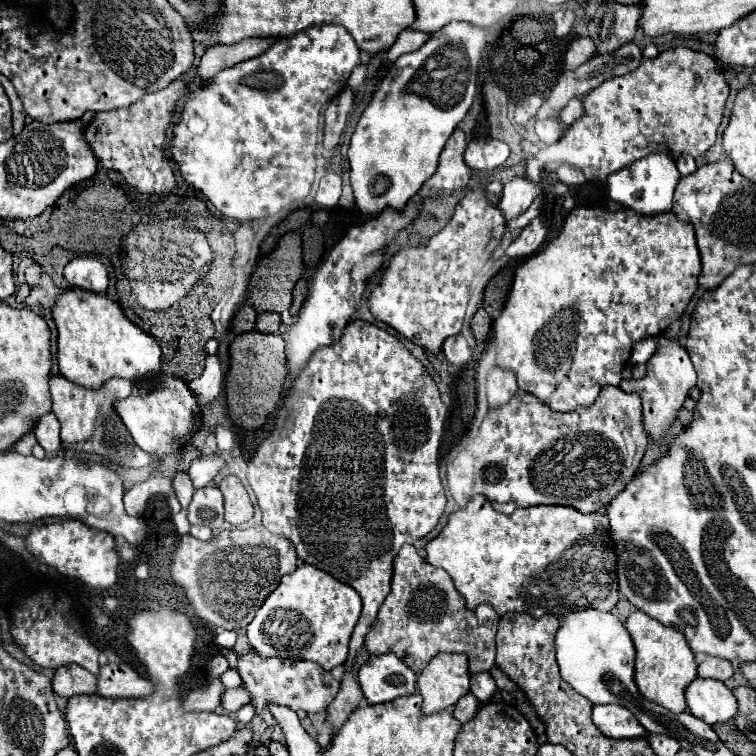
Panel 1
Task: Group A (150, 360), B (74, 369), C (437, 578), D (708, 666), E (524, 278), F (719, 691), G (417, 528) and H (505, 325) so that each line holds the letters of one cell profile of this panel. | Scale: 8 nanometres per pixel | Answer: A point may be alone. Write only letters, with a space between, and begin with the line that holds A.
A B
C
D
E H
F
G

